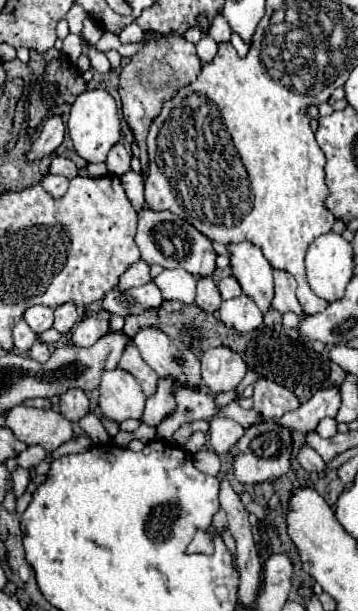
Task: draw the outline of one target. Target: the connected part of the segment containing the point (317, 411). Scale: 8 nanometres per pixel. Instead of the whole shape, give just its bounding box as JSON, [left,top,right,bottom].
[281,387,341,431]

